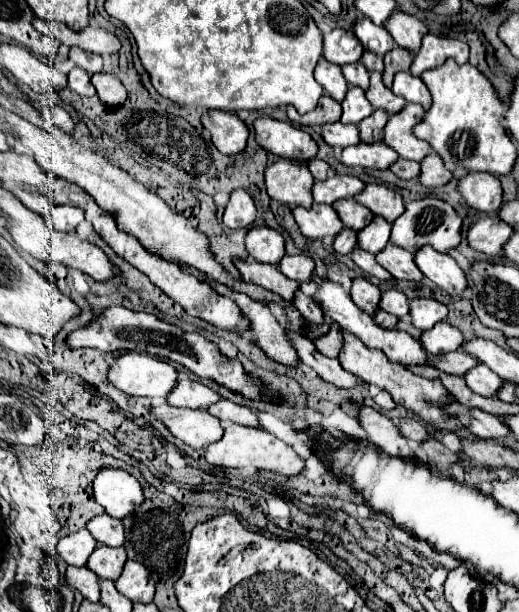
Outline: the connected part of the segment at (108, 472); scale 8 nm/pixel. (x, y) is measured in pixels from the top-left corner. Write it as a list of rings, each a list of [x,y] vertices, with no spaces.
[[[101,468],[93,482],[93,490],[95,500],[105,508],[105,512],[119,520],[135,512],[135,508],[145,500],[137,478],[117,468]]]

